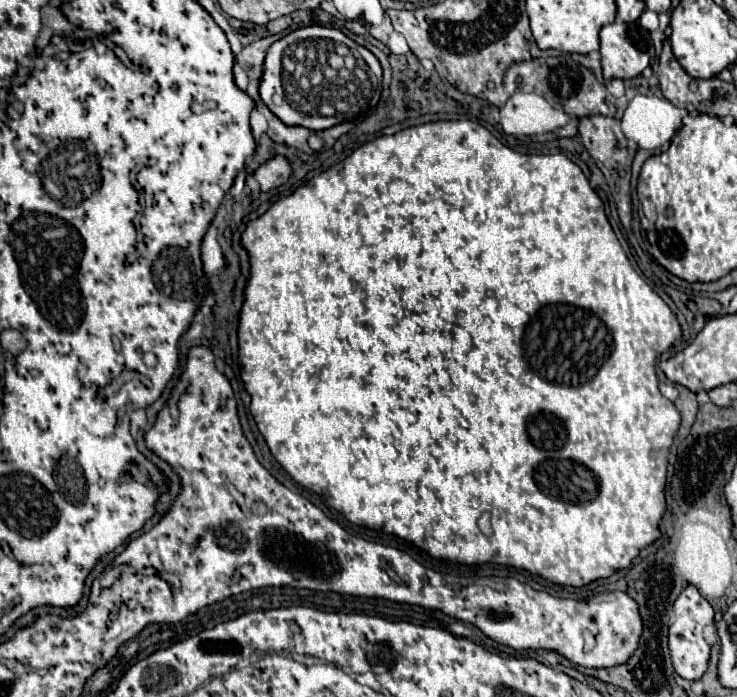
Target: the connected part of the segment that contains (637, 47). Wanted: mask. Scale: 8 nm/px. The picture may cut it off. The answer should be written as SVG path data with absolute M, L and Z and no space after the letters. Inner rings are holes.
M614 21L600 31L600 53L602 53L602 71L604 79L632 79L638 77L648 65L652 57L652 41L650 35L640 23L624 23Z

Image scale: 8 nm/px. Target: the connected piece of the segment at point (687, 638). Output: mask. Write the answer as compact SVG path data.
M688 585L674 603L674 621L668 631L668 645L670 645L670 653L672 653L672 663L674 663L674 669L680 677L690 679L690 681L698 681L706 673L708 663L710 663L710 645L704 641L702 631L706 625L712 625L712 623L714 623L712 605L704 597L700 597L696 587Z

